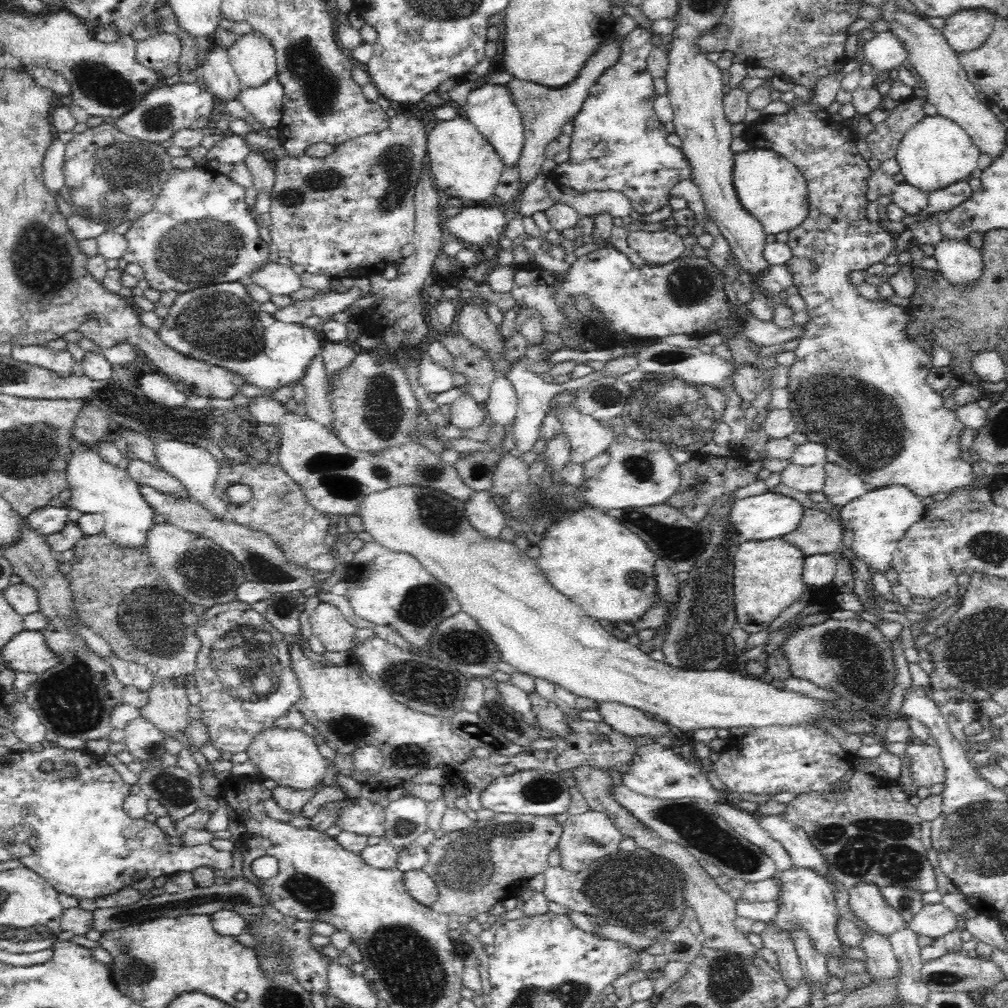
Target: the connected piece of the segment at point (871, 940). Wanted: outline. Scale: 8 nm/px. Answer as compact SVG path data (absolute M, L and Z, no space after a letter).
M862 928L862 940L858 944L867 955L867 966L876 979L884 976L892 976L896 972L896 958L888 933L876 932L873 928L864 931Z

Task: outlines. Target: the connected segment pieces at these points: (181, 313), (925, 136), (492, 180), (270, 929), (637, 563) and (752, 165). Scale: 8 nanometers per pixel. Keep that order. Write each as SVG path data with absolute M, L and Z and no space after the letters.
M239 281L234 284L202 287L178 295L169 309L169 317L163 320L158 331L161 339L170 348L196 360L224 368L238 375L243 383L272 392L302 384L308 367L321 354L324 342L313 329L303 327L302 324L280 323L273 314L260 311L260 305L248 297L245 287Z
M940 116L926 117L900 142L895 155L904 183L927 196L967 180L978 169L980 148L958 124Z
M457 116L452 120L438 121L428 132L426 154L436 188L449 198L474 204L486 201L495 194L504 166L488 140L467 118Z
M263 915L256 920L245 921L244 932L258 940L250 949L256 953L258 971L262 973L262 977L292 975L292 978L308 992L320 994L325 1000L332 998L328 975L334 958L330 958L319 947L312 945L312 921L304 922L298 919L296 924L288 926L284 921L275 922Z
M586 507L583 511L573 512L571 518L553 524L537 546L541 548L537 564L546 573L554 588L584 609L588 617L633 626L661 601L655 571L657 554L650 552L646 542L632 534L628 528L624 528L618 520L610 518L606 510Z
M752 147L747 152L736 154L736 166L734 166L734 184L738 197L744 205L744 209L754 215L766 229L767 234L780 234L798 228L810 216L810 200L808 182L792 162L784 159L780 154L765 148Z

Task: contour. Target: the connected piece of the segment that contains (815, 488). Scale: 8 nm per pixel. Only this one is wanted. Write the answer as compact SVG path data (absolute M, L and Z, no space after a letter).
M789 463L781 472L782 483L808 494L820 492L824 486L824 480L824 463L814 464L814 466L800 466L799 464Z

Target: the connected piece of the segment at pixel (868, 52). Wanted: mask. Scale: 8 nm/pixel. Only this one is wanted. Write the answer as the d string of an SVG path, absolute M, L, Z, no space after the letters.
M888 31L877 34L866 42L862 53L865 56L865 69L874 77L886 72L895 75L898 66L906 61L906 49Z

